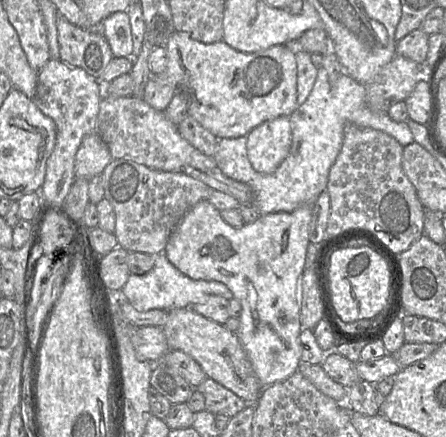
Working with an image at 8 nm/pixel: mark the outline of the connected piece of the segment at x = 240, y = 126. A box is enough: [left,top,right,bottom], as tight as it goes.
[156,31,297,139]

